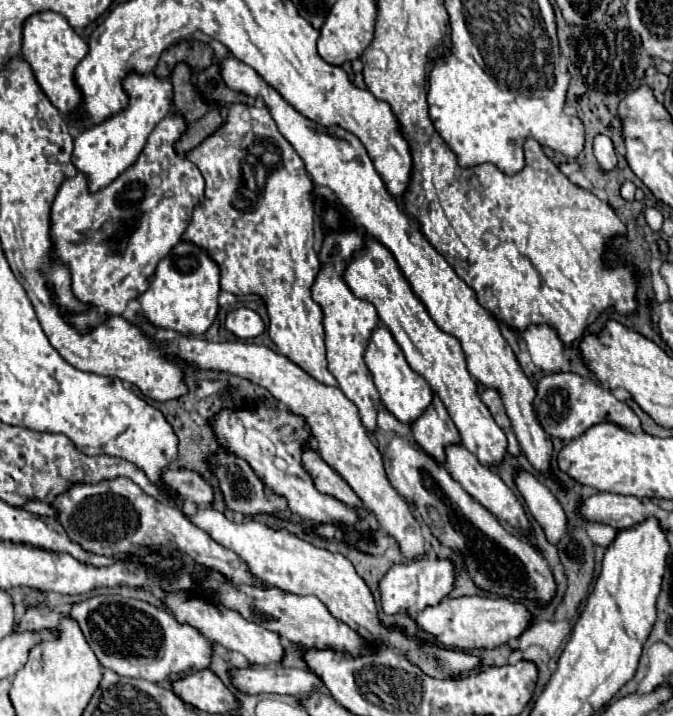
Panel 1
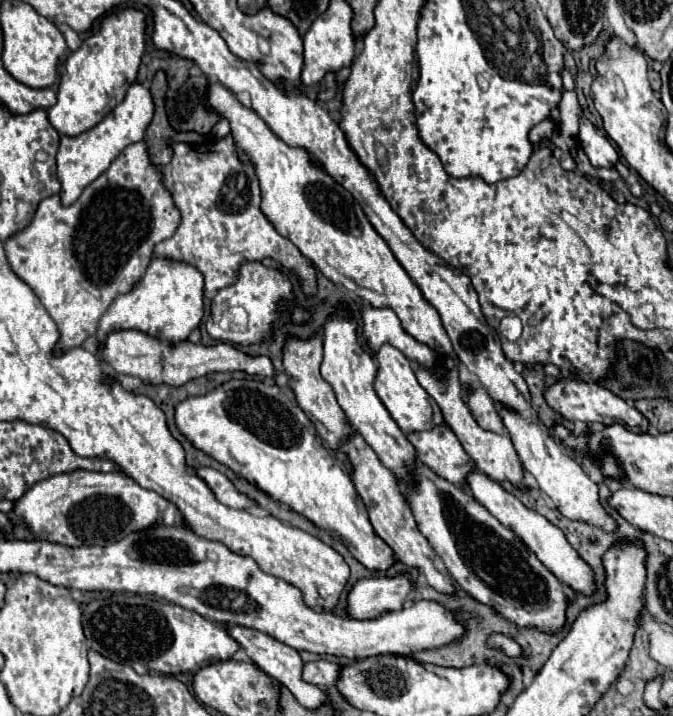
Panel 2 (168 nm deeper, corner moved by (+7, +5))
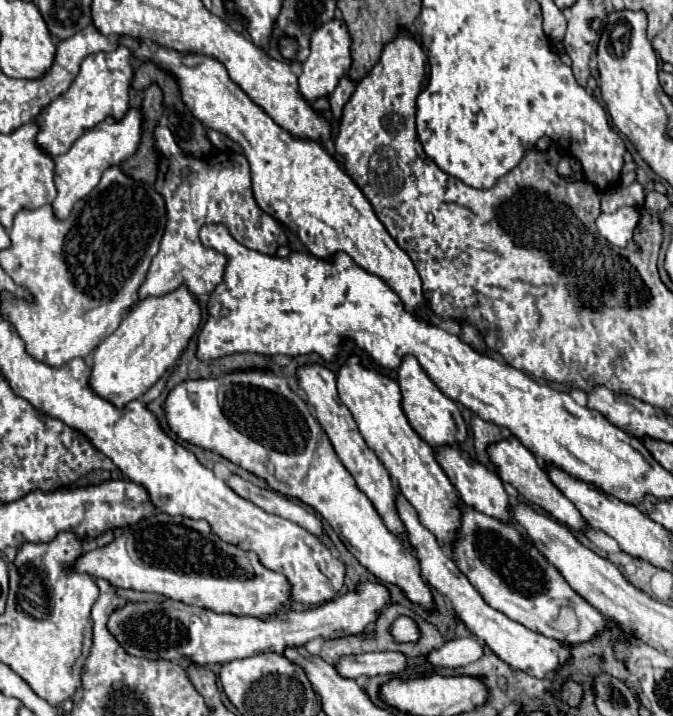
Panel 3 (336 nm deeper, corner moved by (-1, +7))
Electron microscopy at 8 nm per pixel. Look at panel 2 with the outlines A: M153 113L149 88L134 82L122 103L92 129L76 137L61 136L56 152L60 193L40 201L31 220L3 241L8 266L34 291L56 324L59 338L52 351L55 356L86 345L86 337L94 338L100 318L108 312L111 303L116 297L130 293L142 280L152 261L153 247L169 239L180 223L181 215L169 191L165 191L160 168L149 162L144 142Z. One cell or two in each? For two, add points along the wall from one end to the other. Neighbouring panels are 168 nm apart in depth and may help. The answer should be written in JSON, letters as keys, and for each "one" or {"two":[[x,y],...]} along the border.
{"A":{"two":[[143,140],[129,144],[67,206],[64,206],[59,201],[59,194]]}}

